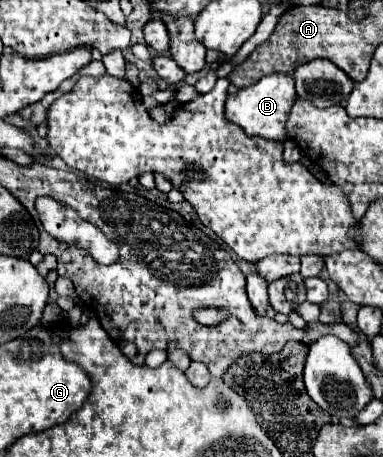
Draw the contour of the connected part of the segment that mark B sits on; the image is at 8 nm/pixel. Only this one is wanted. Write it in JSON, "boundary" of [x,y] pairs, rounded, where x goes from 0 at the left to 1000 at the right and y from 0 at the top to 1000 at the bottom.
{"boundary":[[[697,162],[671,184],[650,193],[629,193],[624,201],[593,210],[587,249],[608,271],[629,276],[650,298],[661,293],[661,298],[687,298],[702,306],[744,311],[749,306],[744,267],[755,258],[755,241],[770,219],[775,219],[775,206],[770,206],[760,162]]]}

